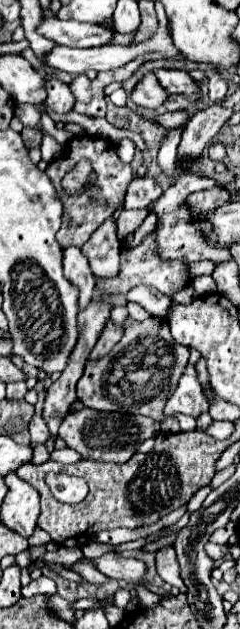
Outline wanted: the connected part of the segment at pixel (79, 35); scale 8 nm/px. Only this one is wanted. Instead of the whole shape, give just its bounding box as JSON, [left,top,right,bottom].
[39,17,115,47]

